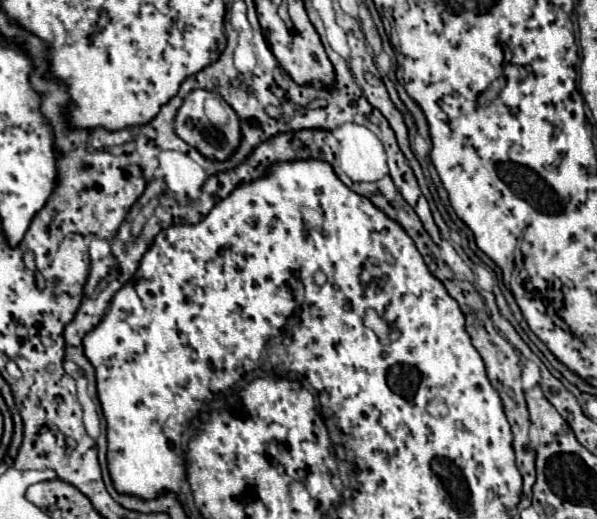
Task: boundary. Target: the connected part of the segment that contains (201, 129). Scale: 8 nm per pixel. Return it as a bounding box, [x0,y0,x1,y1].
[174,89,240,161]

